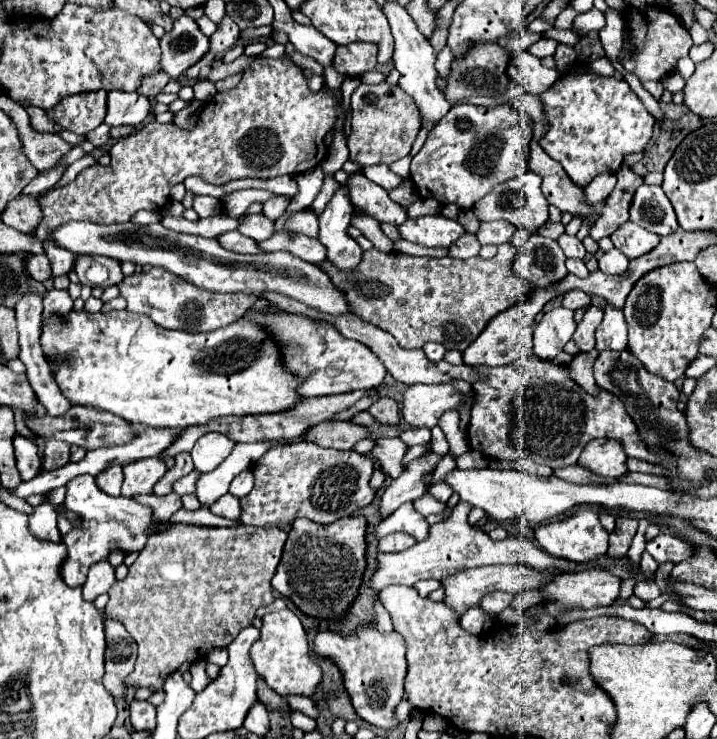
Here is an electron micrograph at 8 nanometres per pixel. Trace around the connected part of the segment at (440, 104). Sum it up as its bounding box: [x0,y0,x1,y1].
[384,1,450,123]

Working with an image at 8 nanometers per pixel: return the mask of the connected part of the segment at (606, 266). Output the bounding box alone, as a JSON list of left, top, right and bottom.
[598,249,630,275]

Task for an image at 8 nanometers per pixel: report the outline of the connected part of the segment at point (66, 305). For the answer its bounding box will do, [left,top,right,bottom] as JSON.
[42,289,72,321]

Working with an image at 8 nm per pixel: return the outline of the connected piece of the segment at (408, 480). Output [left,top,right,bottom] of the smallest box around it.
[380,451,442,517]

